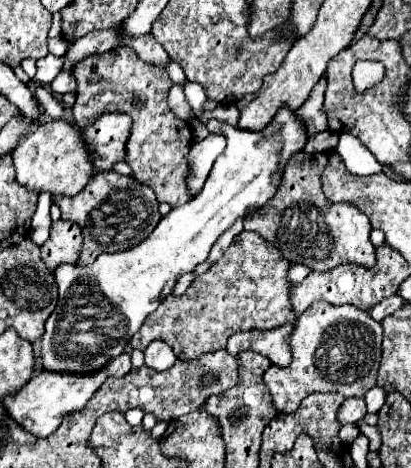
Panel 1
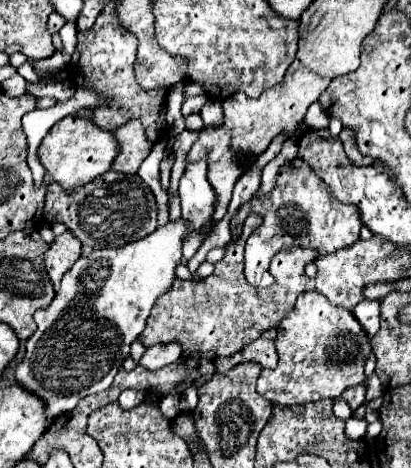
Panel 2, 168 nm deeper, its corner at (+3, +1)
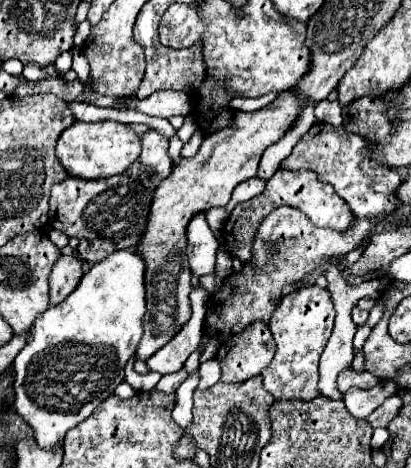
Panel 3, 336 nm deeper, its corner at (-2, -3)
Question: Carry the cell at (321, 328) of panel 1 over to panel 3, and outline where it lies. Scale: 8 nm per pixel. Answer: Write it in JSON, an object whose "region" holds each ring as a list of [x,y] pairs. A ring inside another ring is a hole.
{"region":[[[315,284],[295,290],[283,298],[273,318],[269,320],[271,334],[277,342],[277,352],[269,368],[261,372],[263,386],[267,388],[267,392],[271,392],[275,400],[309,402],[315,396],[319,396],[317,368],[319,368],[319,358],[321,358],[325,344],[331,336],[333,322],[335,322],[335,306],[331,302],[331,294]]]}

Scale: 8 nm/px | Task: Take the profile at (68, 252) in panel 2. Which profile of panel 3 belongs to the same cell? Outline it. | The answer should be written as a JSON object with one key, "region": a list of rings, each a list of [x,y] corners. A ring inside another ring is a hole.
{"region":[[[61,256],[49,274],[51,306],[63,302],[75,290],[81,276],[83,276],[83,262],[77,256]]]}

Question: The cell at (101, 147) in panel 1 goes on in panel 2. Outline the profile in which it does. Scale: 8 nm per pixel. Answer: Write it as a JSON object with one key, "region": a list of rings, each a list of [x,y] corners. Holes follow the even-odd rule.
{"region":[[[130,120],[124,126],[114,130],[120,142],[120,156],[114,160],[112,168],[118,172],[126,172],[130,176],[138,174],[140,164],[150,154],[152,144],[146,140],[146,132],[138,120]]]}

